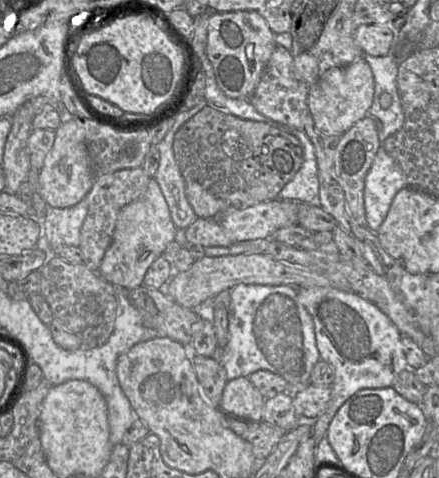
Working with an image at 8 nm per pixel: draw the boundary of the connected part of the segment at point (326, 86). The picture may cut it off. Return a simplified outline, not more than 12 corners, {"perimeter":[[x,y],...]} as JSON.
{"perimeter":[[360,57],[311,86],[314,125],[341,136],[365,118],[374,77]]}

